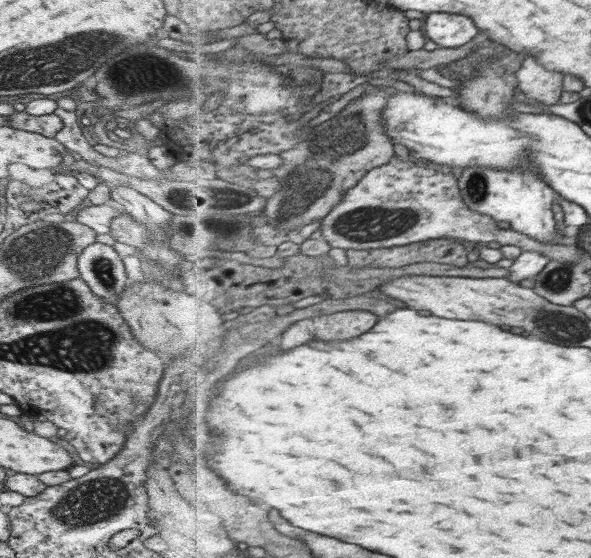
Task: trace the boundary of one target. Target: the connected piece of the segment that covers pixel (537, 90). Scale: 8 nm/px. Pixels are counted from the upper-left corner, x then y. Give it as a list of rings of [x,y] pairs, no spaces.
[[[536,56],[524,58],[515,73],[517,88],[530,99],[544,105],[559,104],[564,93],[564,74],[546,70]]]

